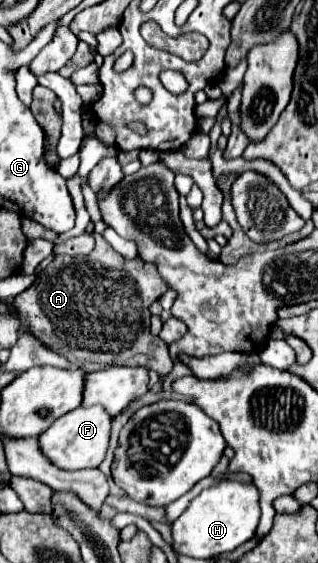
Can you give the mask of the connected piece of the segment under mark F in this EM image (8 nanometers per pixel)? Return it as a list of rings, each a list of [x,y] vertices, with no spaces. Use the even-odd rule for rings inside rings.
[[[78,407],[62,417],[58,417],[40,437],[40,451],[50,459],[52,465],[66,471],[86,469],[86,467],[98,467],[106,455],[108,439],[110,439],[110,415],[100,407]]]

